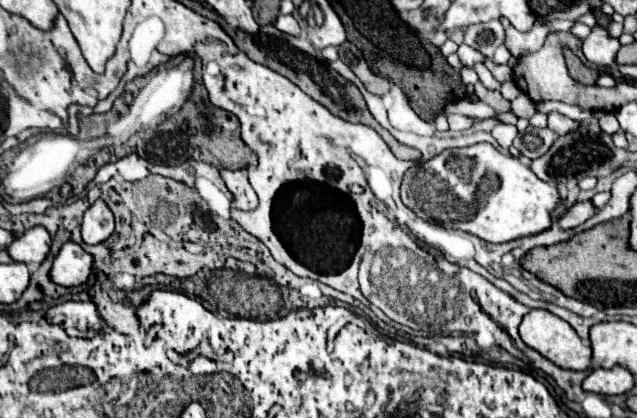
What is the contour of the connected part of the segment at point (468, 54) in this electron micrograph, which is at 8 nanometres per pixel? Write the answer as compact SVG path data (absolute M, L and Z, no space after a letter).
M460 44L458 56L460 56L460 60L462 60L464 66L472 66L474 62L482 62L482 60L484 60L484 56L482 56L480 52L476 52L474 48L470 48L470 46L466 46L466 44Z

